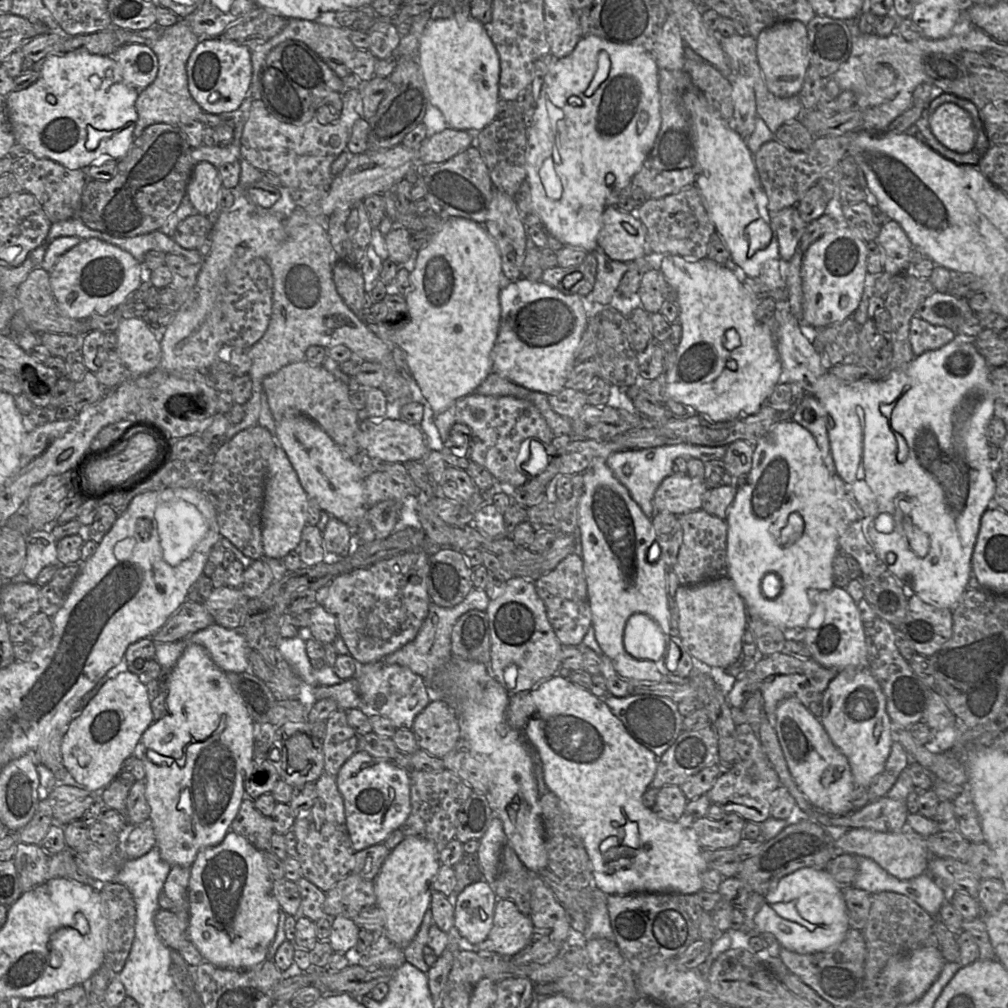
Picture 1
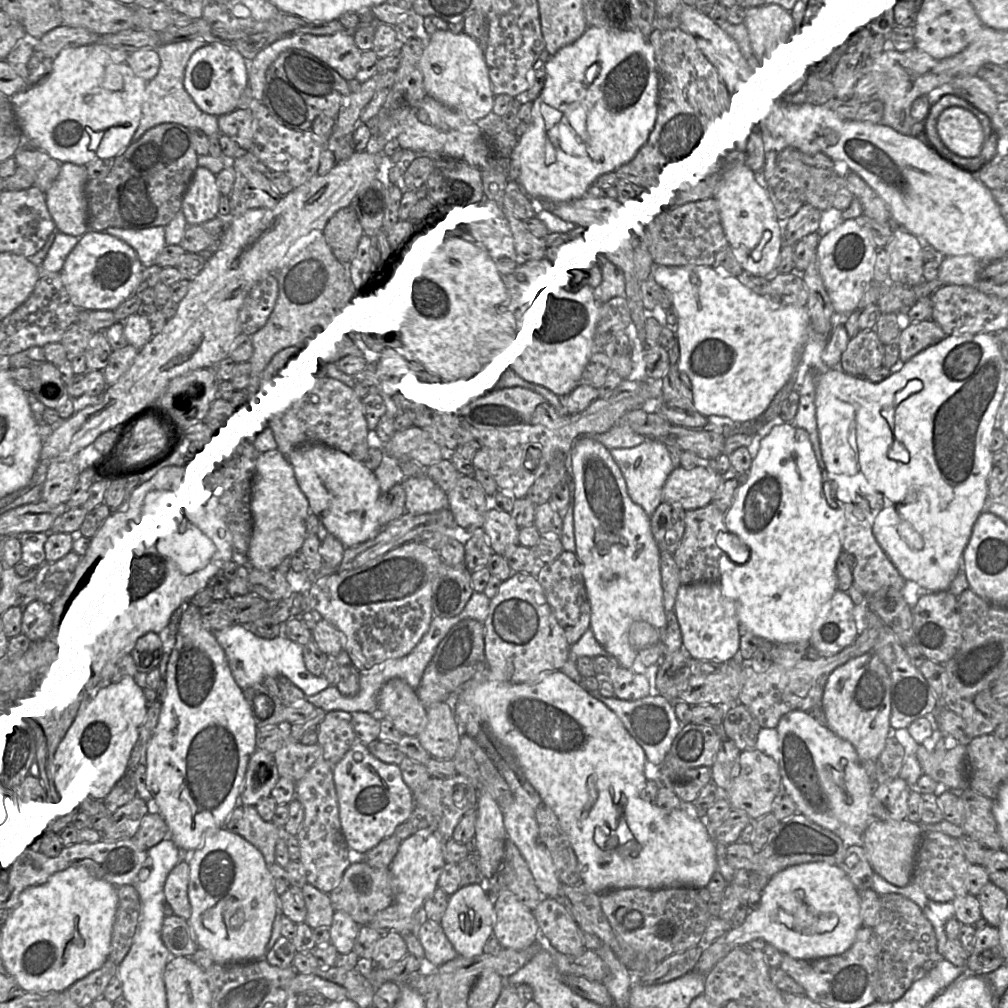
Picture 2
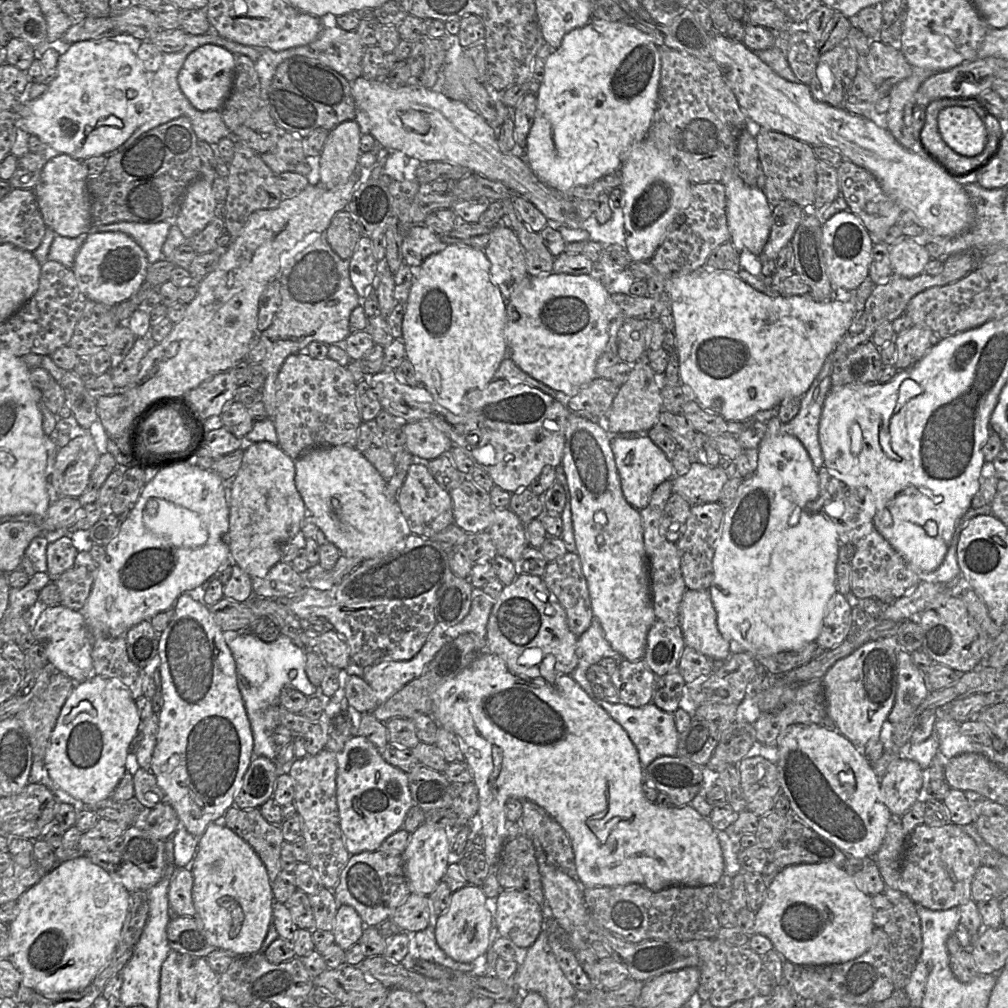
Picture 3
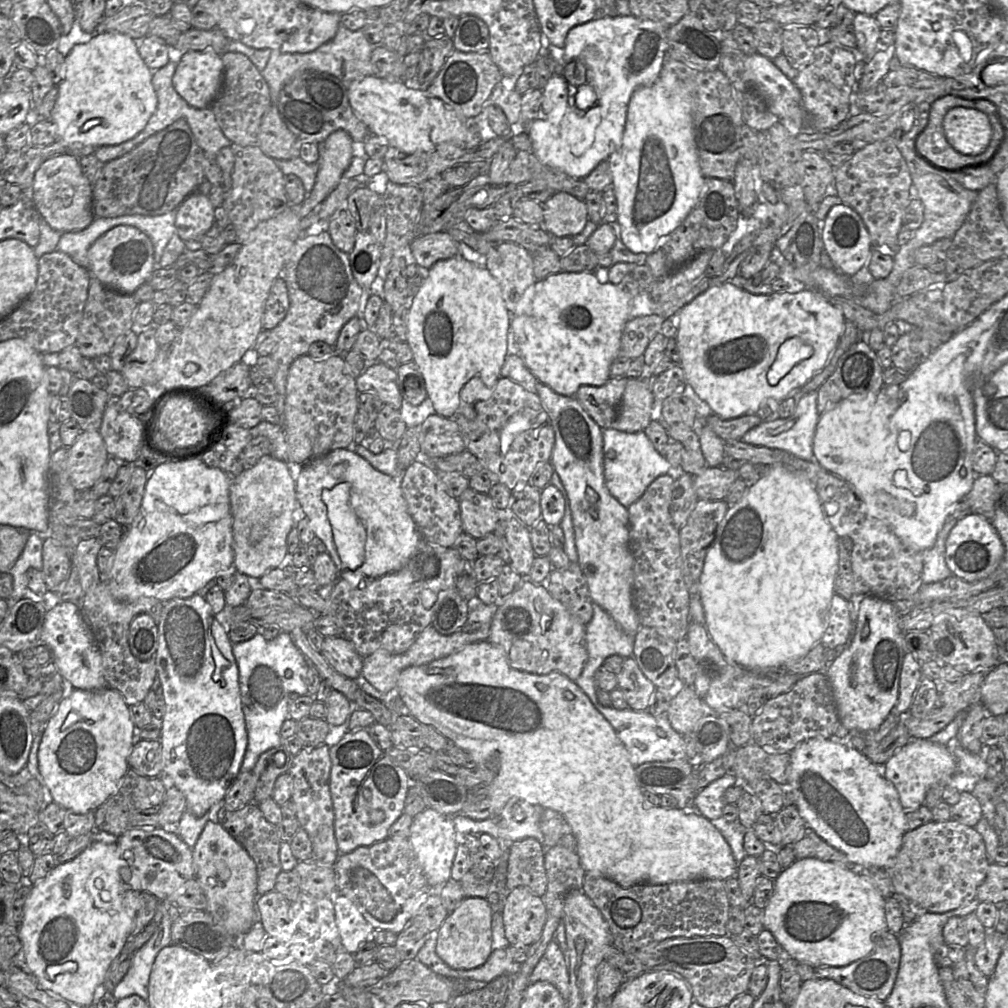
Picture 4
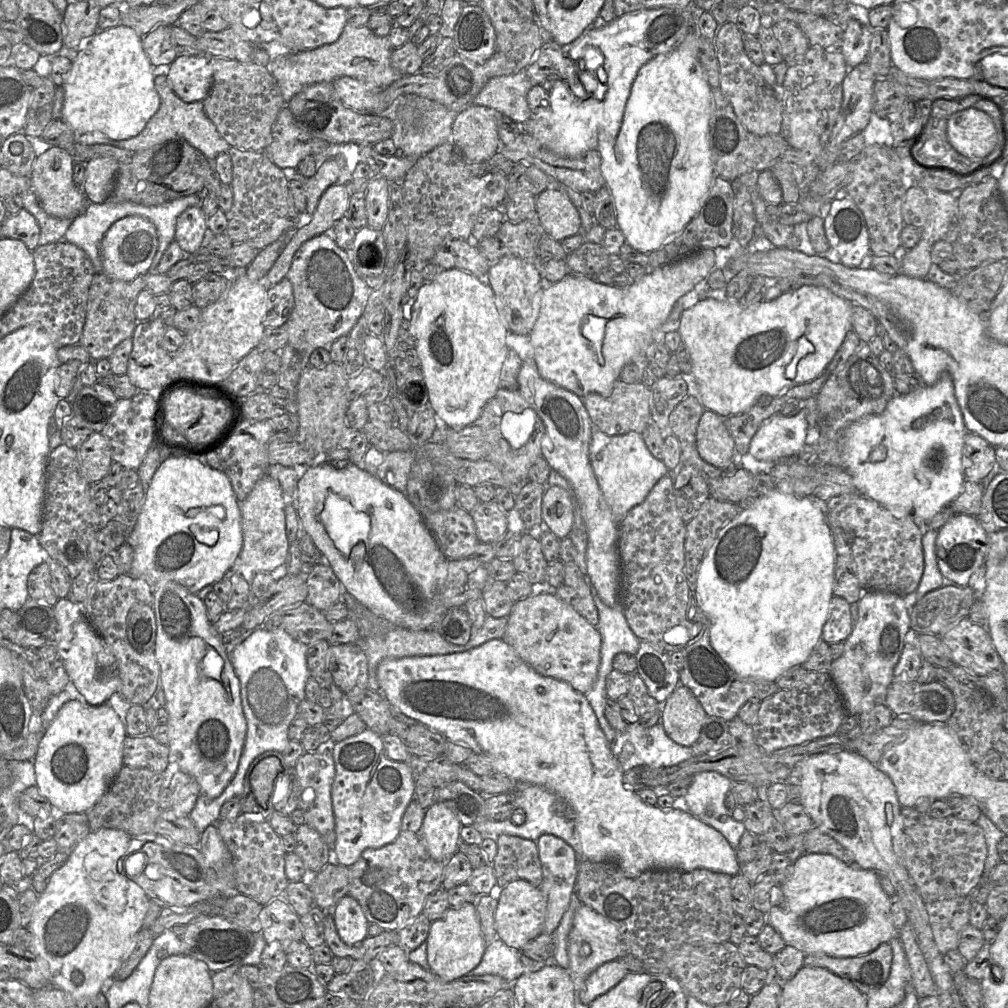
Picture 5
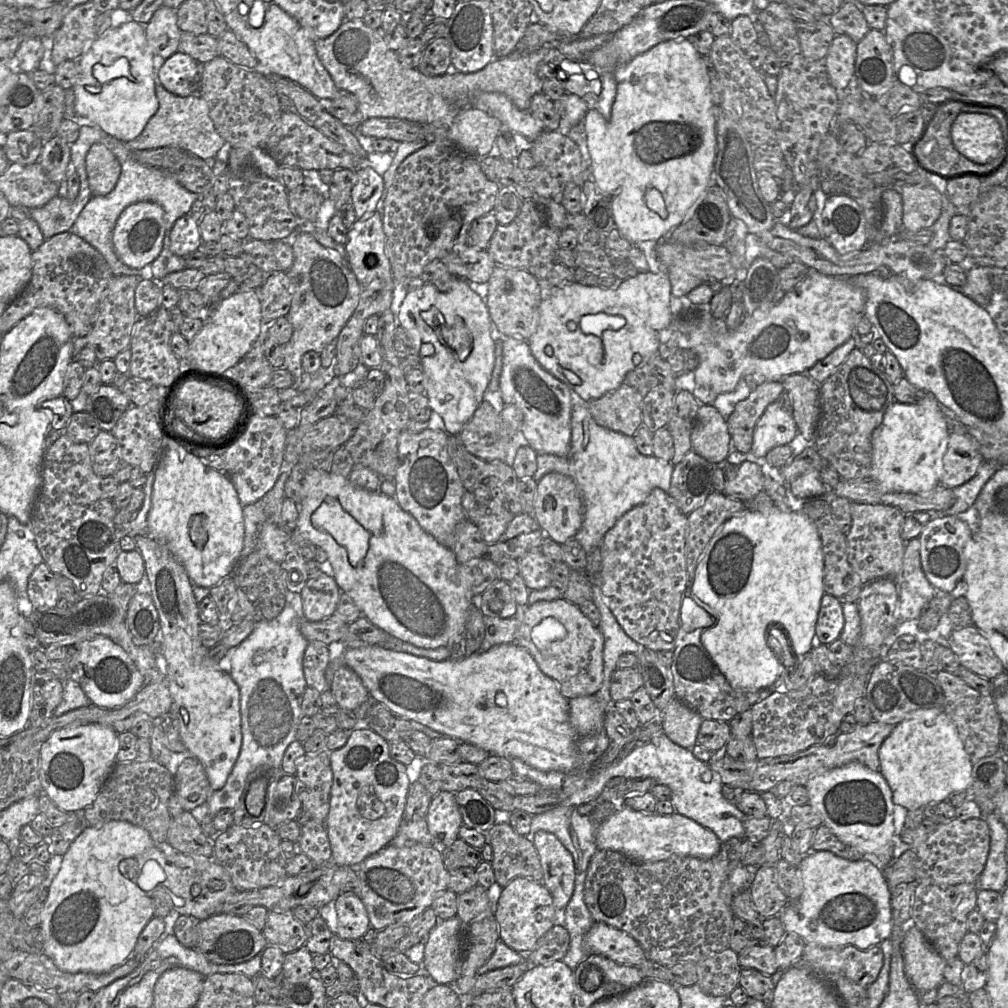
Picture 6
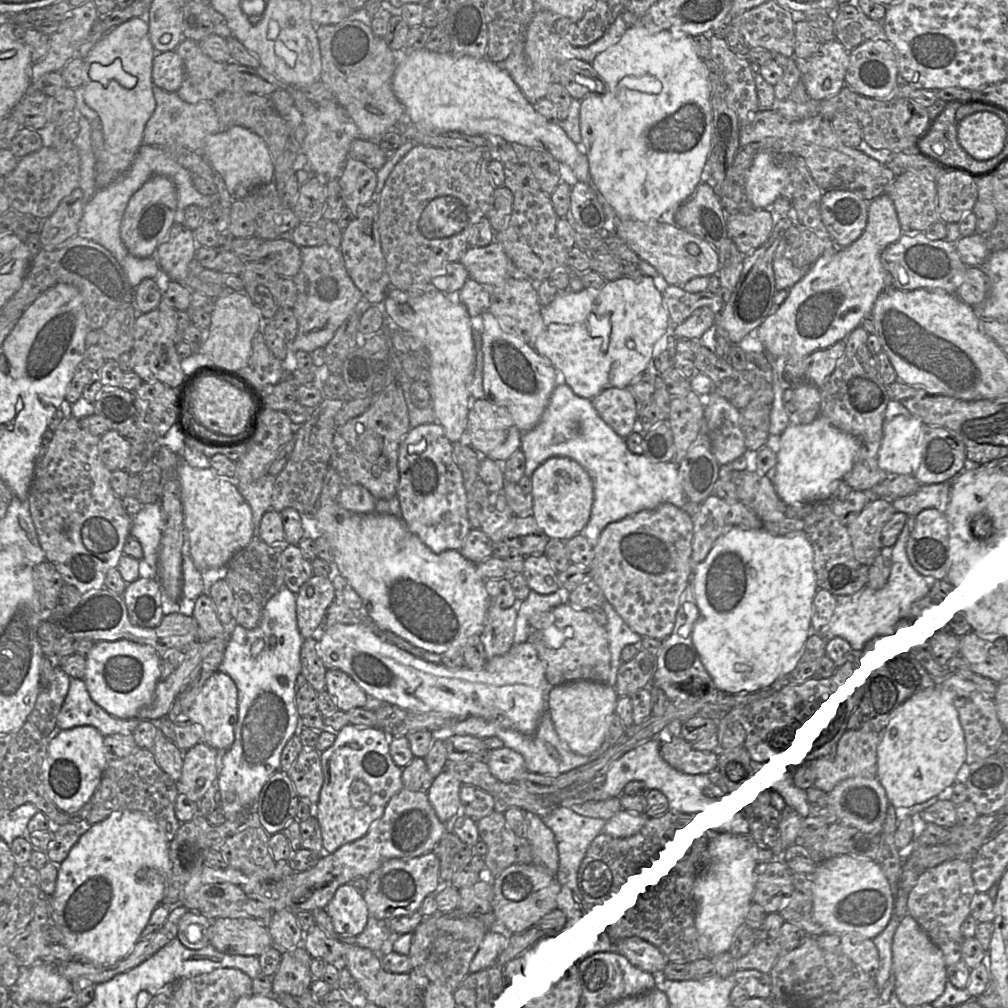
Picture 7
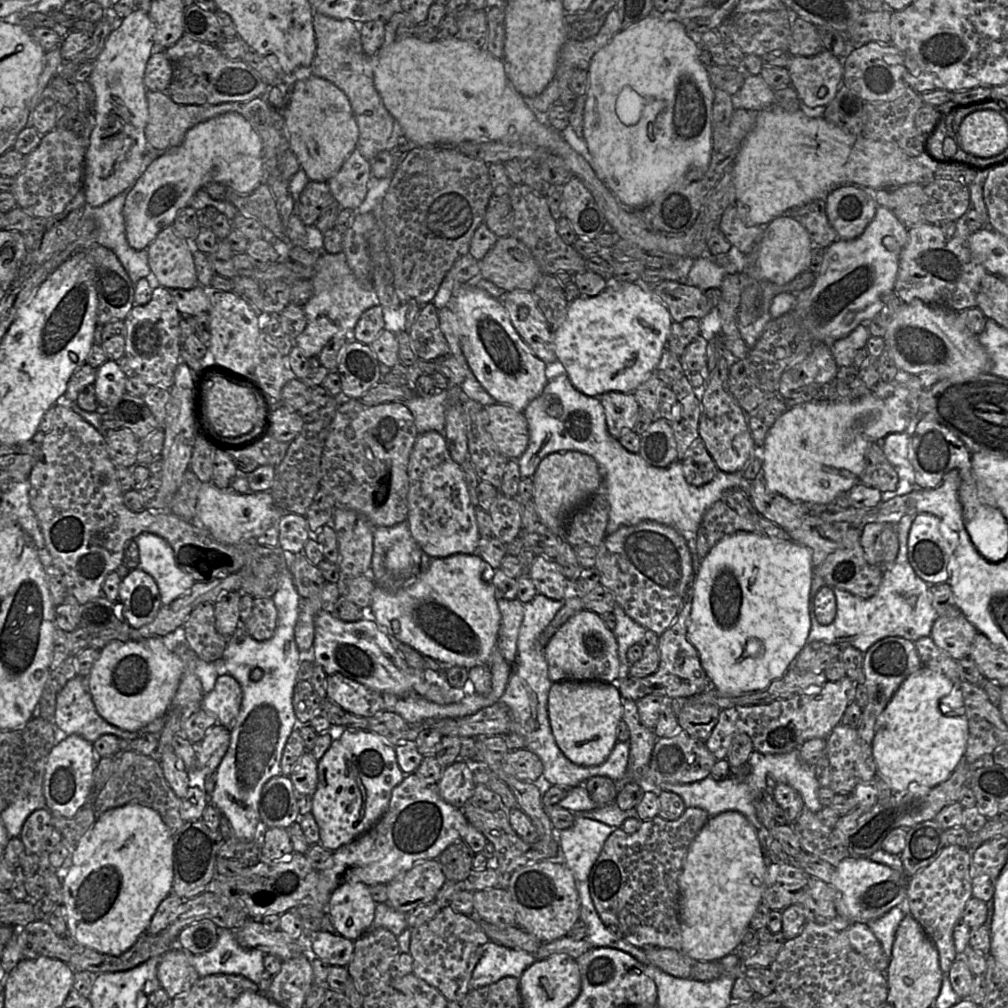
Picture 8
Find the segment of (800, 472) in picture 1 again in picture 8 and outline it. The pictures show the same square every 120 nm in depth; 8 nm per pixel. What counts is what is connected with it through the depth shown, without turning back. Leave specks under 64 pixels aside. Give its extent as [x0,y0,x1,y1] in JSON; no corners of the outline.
[687,532,812,696]

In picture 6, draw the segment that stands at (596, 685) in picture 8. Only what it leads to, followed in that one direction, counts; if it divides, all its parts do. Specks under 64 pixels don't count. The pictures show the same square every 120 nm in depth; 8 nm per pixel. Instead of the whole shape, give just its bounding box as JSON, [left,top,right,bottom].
[568,695,605,736]

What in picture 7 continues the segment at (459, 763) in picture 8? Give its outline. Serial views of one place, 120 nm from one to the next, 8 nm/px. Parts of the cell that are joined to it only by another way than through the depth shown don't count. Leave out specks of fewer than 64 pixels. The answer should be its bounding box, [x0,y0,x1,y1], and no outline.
[428,769,462,832]

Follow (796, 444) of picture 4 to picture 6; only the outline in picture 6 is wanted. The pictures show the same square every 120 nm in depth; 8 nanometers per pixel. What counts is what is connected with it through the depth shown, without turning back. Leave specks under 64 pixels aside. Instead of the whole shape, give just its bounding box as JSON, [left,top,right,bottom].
[726,400,797,465]

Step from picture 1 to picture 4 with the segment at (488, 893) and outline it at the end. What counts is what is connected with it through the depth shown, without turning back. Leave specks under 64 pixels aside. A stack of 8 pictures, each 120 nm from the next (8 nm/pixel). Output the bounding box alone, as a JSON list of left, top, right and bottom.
[435,896,492,970]

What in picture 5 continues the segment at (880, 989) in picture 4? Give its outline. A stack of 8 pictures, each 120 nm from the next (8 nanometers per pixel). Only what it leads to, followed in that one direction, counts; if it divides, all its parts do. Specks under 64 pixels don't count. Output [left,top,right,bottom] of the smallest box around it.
[803,942,892,995]

